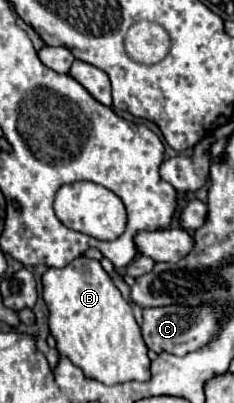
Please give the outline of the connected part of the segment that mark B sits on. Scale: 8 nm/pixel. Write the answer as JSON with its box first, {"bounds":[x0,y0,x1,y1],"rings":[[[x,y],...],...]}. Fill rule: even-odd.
{"bounds":[43,258,151,384],"rings":[[[75,258],[65,268],[49,268],[43,278],[43,298],[49,306],[49,332],[57,340],[57,350],[61,356],[69,358],[75,366],[79,366],[87,376],[97,378],[103,384],[121,384],[121,382],[147,382],[151,378],[151,360],[147,356],[149,348],[141,336],[141,328],[133,318],[131,306],[123,300],[121,292],[113,286],[109,274],[101,268],[97,260]]]}

